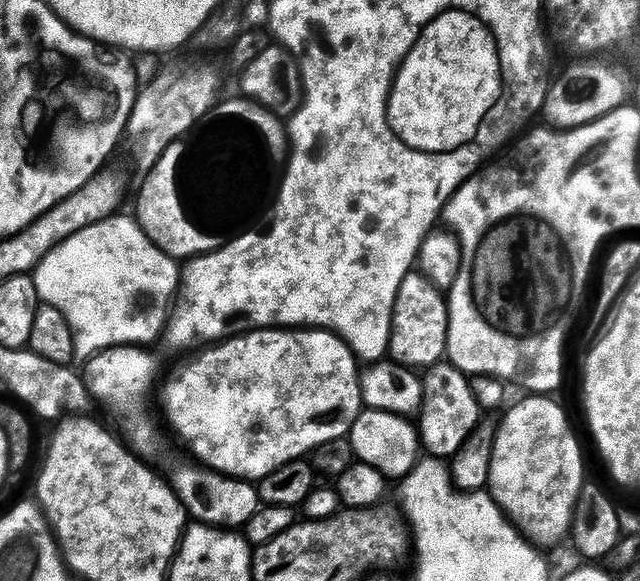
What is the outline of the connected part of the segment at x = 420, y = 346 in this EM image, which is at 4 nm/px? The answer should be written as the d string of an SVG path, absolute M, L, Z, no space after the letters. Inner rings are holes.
M412 272L400 284L400 292L396 296L394 315L392 316L392 332L390 333L389 357L399 366L407 366L415 372L426 372L439 365L447 357L446 345L450 331L450 307L443 291L437 290L420 272Z

